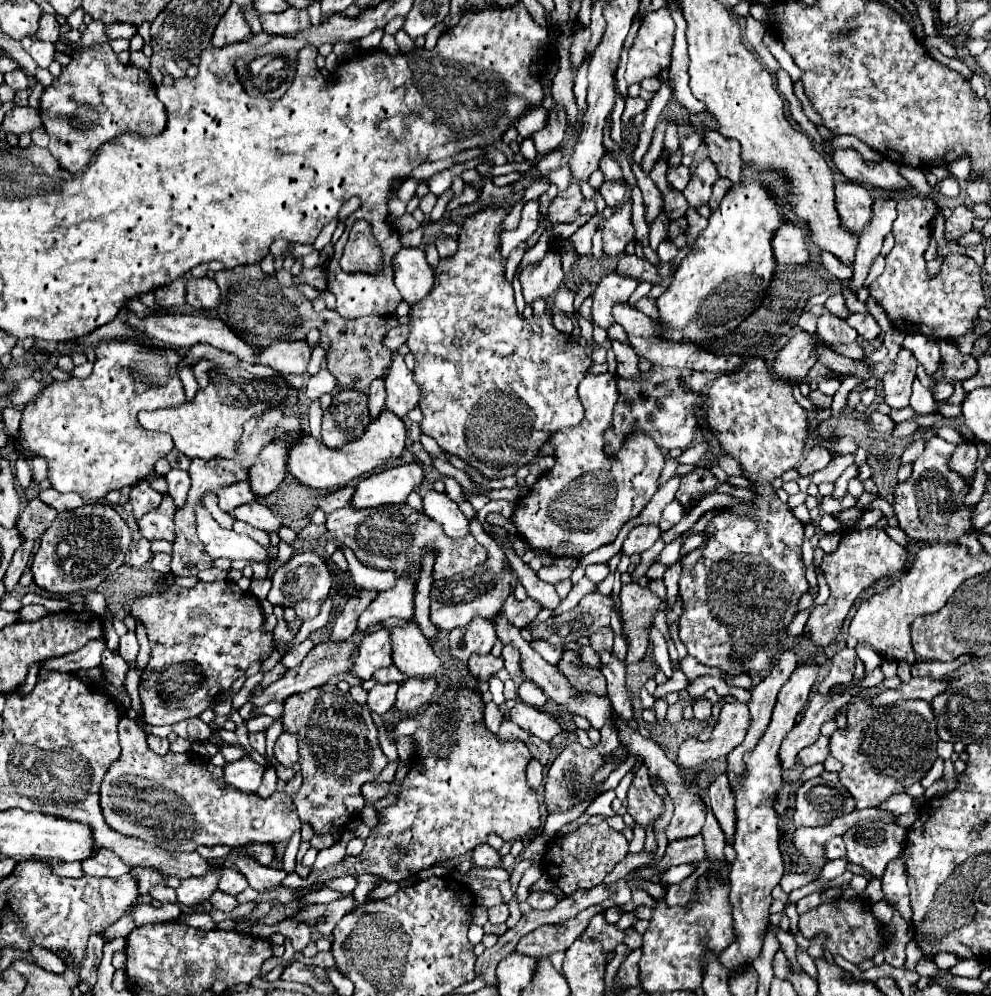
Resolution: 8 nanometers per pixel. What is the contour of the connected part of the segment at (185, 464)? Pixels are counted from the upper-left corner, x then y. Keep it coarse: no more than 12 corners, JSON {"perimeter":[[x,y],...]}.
{"perimeter":[[173,448],[167,455],[172,468],[188,471],[191,459]]}

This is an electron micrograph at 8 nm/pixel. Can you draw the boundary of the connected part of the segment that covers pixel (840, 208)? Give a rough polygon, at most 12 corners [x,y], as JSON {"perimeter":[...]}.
{"perimeter":[[835,184],[841,226],[857,236],[873,218],[869,190]]}

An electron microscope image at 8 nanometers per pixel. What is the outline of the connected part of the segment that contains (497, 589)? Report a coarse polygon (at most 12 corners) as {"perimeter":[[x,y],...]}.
{"perimeter":[[477,514],[469,534],[489,558],[433,582],[431,622],[443,630],[493,620],[517,580]]}

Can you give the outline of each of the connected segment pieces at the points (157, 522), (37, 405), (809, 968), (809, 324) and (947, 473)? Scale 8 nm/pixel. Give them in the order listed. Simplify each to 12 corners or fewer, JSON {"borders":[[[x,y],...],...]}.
{"borders":[[[163,498],[161,506],[139,520],[149,540],[175,540],[175,504]],[[97,346],[51,382],[13,448],[95,504],[173,448],[141,410],[185,404],[179,352]],[[796,950],[797,960],[813,978],[817,977],[814,961],[806,951]],[[825,306],[803,308],[797,326],[815,334]],[[929,438],[895,488],[899,528],[955,544],[975,530],[957,444]]]}

